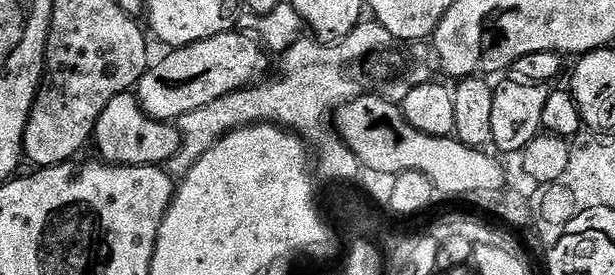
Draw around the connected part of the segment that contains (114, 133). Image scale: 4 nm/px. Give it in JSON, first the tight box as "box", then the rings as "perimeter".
{"box":[92,93,181,166],"perimeter":[[[136,93],[115,96],[99,116],[93,129],[92,141],[106,163],[115,166],[161,166],[169,162],[180,150],[181,138],[176,125],[159,122],[145,113],[137,101]]]}

